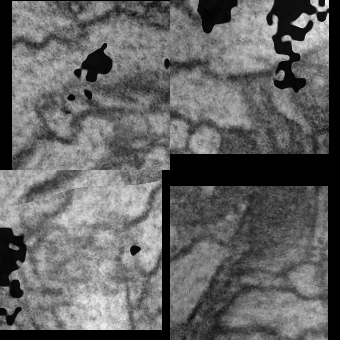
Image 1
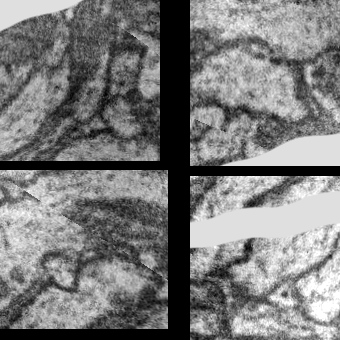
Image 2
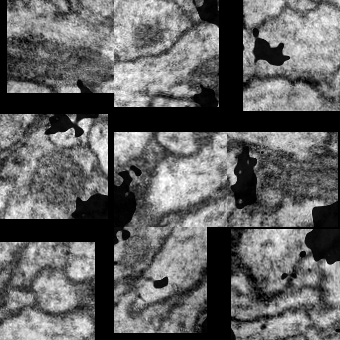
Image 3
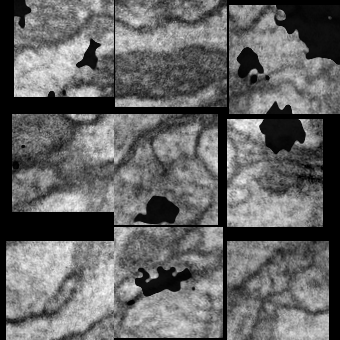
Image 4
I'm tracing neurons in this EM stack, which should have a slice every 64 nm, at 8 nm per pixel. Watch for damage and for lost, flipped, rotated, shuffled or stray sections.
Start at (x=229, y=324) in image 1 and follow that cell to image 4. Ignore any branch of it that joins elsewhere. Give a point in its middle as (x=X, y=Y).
(x=298, y=337)

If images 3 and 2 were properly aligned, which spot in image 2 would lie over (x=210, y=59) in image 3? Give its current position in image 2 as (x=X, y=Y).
(x=80, y=200)

